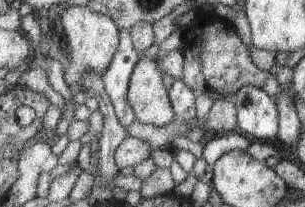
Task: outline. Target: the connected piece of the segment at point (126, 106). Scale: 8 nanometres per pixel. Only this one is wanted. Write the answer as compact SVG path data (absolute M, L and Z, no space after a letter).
M131 29L120 31L121 46L103 74L103 84L114 103L121 123L127 128L137 120L137 114L129 101L129 84L134 69L141 59L141 53L135 47Z

